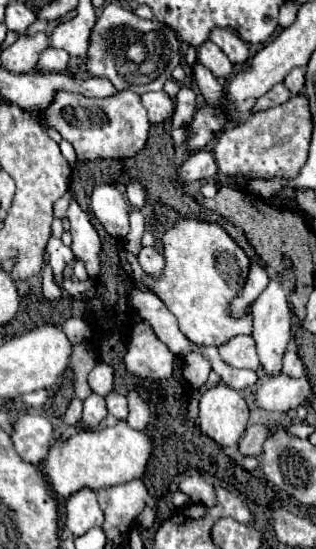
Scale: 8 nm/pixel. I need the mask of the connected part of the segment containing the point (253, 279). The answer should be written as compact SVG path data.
M251 264L251 272L247 276L243 292L231 302L231 312L239 316L253 300L257 300L257 296L265 288L267 288L267 272L265 272L265 268L261 264Z

